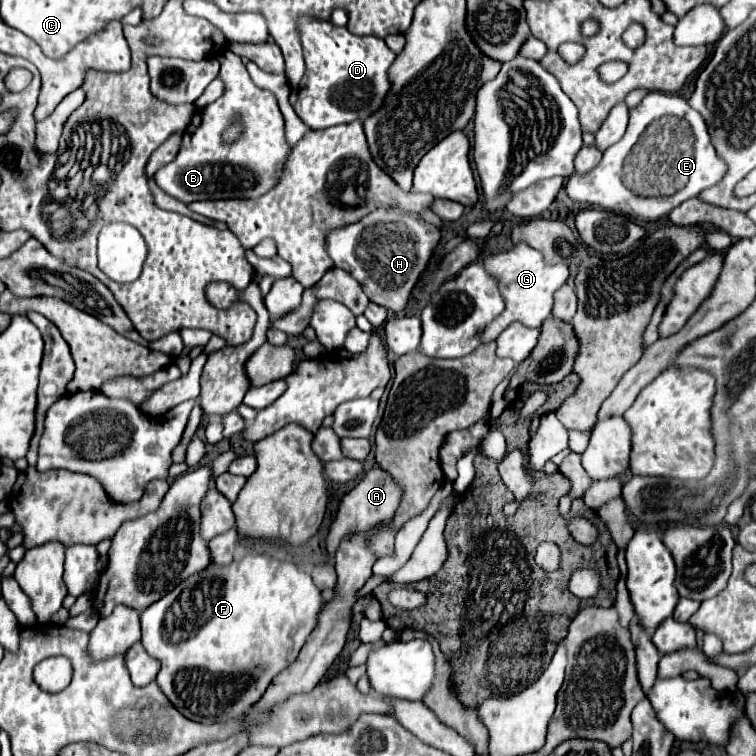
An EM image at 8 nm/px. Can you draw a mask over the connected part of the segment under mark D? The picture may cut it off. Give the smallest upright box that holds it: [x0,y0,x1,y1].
[294,15,396,129]

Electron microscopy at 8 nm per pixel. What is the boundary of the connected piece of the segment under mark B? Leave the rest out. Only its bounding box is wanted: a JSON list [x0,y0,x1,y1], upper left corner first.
[154,49,292,203]

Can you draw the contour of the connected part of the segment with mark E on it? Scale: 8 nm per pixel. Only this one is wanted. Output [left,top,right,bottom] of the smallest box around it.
[564,93,728,221]

